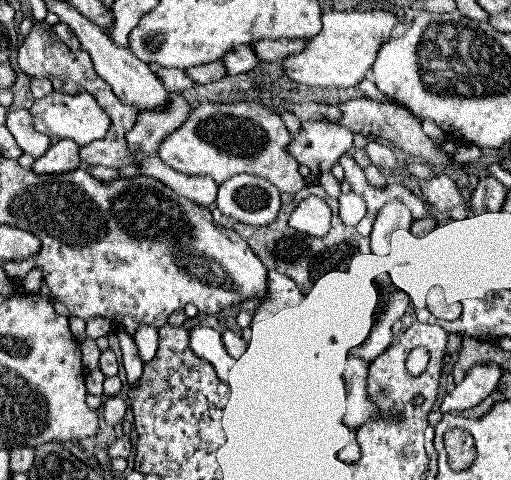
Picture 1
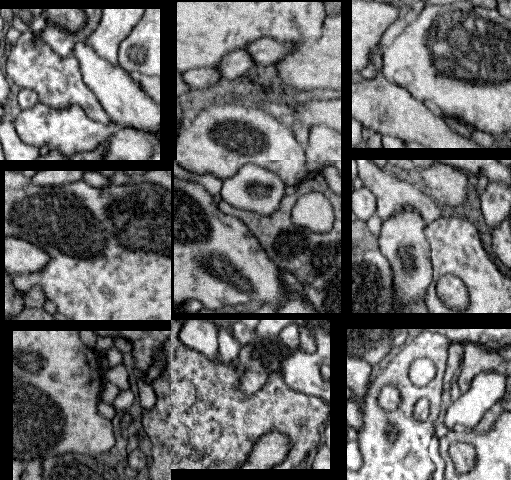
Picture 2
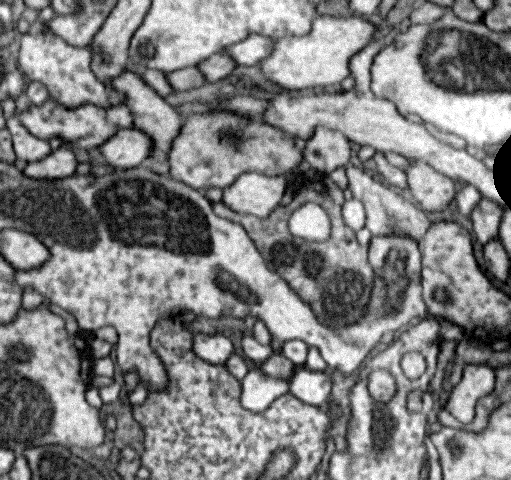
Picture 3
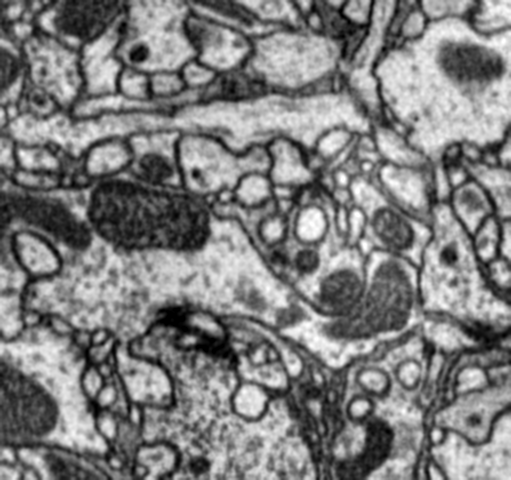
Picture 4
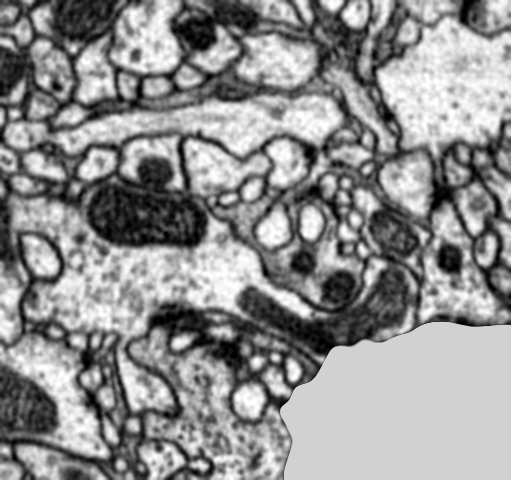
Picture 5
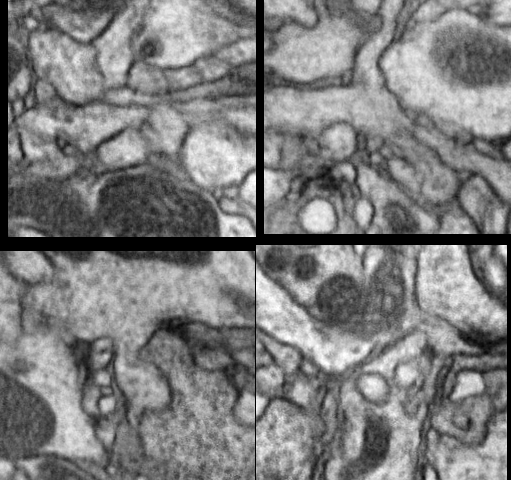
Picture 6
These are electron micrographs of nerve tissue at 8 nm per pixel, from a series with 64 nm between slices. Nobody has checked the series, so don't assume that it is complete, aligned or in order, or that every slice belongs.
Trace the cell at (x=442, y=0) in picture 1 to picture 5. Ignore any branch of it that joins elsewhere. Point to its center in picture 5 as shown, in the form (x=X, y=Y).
(x=409, y=32)

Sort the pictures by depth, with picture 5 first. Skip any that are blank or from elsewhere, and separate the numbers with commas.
5, 4, 6, 3, 2, 1

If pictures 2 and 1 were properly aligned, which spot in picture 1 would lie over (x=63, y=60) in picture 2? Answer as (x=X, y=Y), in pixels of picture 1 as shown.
(x=74, y=51)

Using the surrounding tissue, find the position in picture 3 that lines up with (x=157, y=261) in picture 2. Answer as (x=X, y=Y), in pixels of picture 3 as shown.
(x=153, y=251)

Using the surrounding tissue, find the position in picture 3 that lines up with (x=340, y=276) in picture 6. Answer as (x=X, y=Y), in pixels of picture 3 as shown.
(x=345, y=271)

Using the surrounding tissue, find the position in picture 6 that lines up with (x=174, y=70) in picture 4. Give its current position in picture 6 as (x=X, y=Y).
(x=182, y=66)

